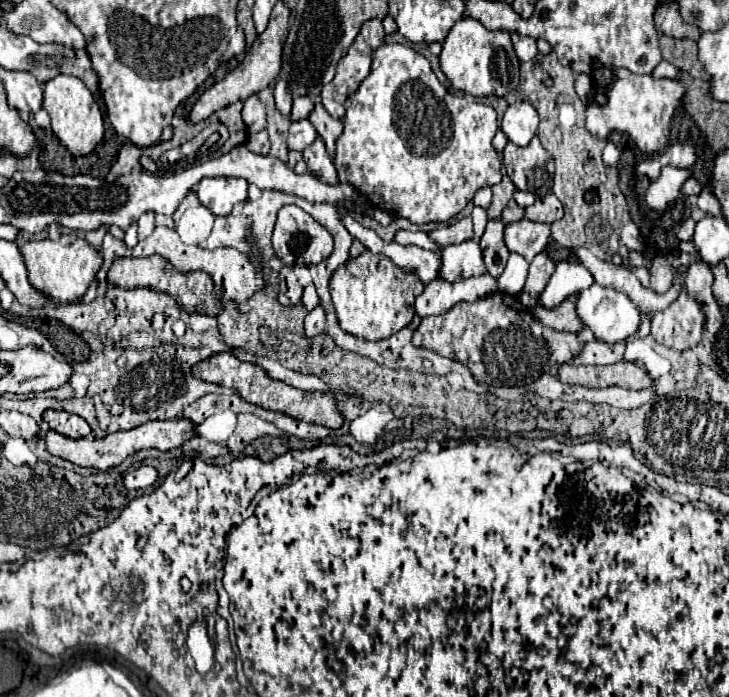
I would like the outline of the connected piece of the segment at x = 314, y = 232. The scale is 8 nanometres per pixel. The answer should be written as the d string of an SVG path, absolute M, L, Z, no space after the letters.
M294 205L280 209L278 223L272 233L272 245L274 245L276 257L282 259L290 267L320 263L334 251L332 235L318 221L314 221L306 211L302 211L300 207L294 207Z

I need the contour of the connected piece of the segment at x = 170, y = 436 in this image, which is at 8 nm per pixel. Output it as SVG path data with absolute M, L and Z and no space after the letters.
M170 419L170 421L148 421L136 429L130 431L118 431L118 433L110 433L104 439L98 437L82 437L82 439L68 439L56 431L46 431L46 435L42 435L46 451L72 461L74 465L80 467L92 467L92 469L100 469L106 471L110 467L120 465L128 455L140 451L140 449L160 449L160 451L170 451L180 447L184 441L196 437L196 425L190 419Z

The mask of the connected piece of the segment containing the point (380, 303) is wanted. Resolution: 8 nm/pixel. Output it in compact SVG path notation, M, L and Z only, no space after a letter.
M364 251L358 259L350 259L336 275L332 275L330 293L336 307L340 327L364 341L382 341L410 325L414 317L414 301L424 291L424 283L414 271L404 271L392 259L380 253Z

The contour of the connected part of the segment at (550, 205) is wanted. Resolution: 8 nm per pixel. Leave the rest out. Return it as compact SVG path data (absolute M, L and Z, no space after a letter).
M548 193L544 197L538 197L532 207L526 209L526 217L530 221L540 223L554 223L562 217L562 203L554 193Z

